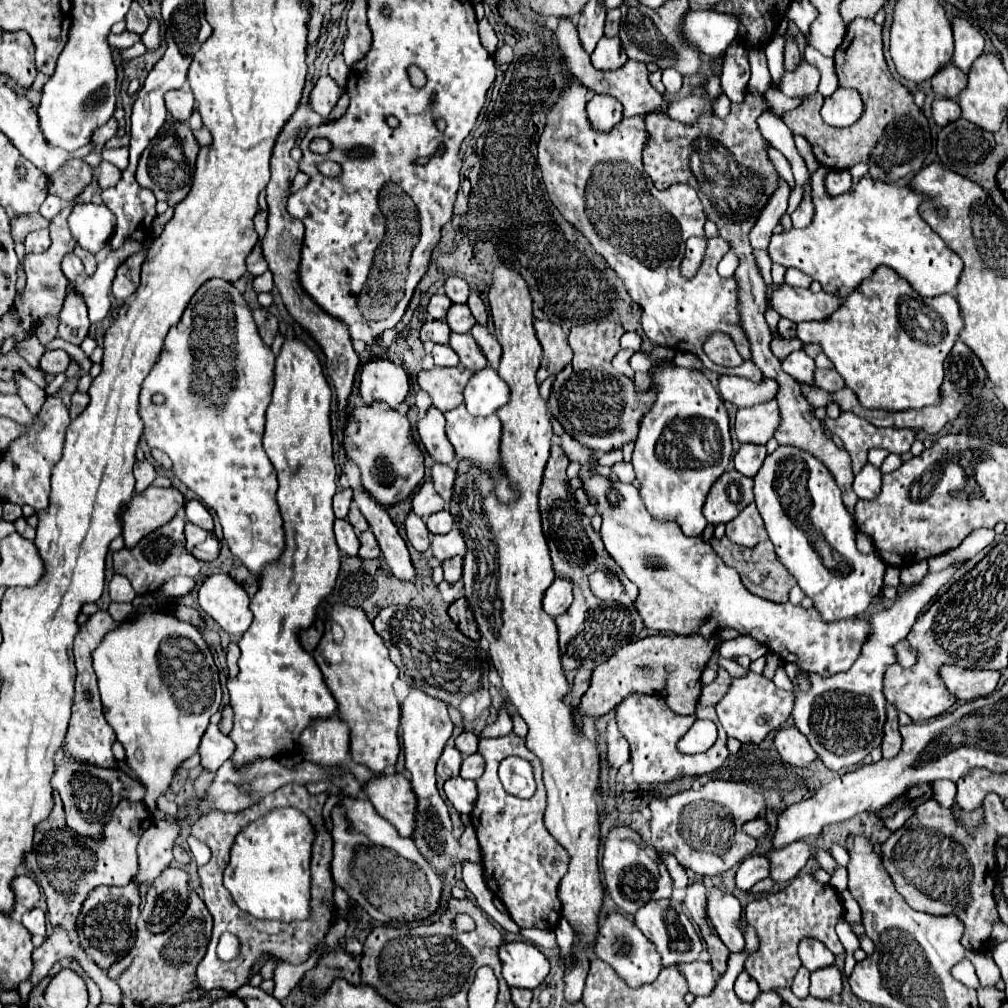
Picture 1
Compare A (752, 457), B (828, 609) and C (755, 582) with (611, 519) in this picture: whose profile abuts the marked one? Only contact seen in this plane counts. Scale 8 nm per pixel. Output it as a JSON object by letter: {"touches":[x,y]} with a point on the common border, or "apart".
{"A":"apart","B":{"touches":[833,621]},"C":{"touches":[740,578]}}

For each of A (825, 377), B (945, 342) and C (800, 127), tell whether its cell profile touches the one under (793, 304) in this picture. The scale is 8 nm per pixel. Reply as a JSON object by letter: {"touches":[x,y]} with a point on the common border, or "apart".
{"A":"apart","B":{"touches":[823,319]},"C":"apart"}

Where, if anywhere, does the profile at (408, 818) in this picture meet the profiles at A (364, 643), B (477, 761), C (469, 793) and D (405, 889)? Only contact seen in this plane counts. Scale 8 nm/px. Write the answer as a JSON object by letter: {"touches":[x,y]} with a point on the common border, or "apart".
{"A":{"touches":[384,772]},"B":"apart","C":"apart","D":{"touches":[385,819]}}

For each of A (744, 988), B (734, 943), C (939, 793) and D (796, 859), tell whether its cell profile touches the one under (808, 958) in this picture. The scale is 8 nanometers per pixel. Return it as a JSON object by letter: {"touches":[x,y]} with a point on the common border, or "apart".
{"A":"apart","B":"apart","C":"apart","D":"apart"}

